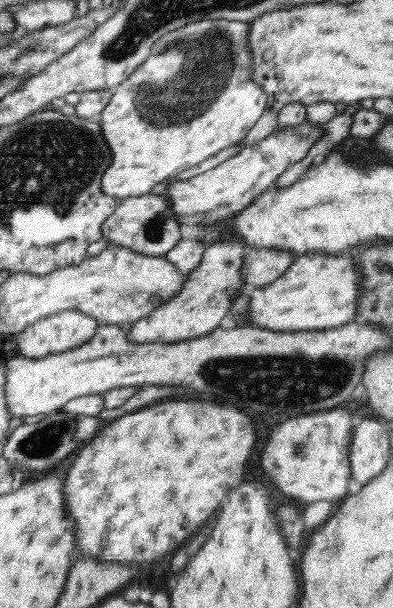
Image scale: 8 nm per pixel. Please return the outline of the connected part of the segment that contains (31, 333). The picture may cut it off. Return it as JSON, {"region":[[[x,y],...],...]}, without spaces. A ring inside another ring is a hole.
{"region":[[[64,311],[62,313],[40,319],[27,326],[16,336],[16,353],[24,358],[38,360],[44,356],[66,352],[71,348],[82,346],[94,336],[98,322],[78,311]]]}

